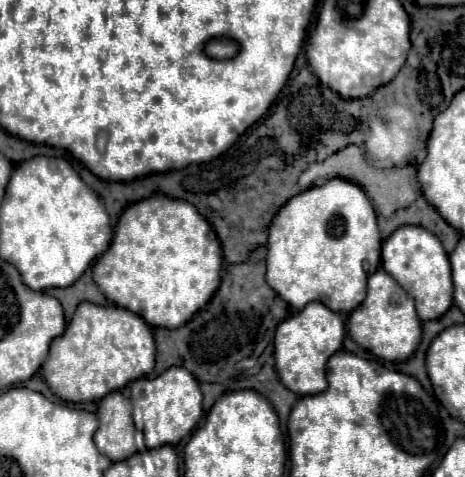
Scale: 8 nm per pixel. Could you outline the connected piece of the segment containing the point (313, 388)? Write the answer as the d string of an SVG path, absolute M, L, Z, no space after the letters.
M310 302L304 310L288 316L276 330L274 336L274 356L276 370L288 390L298 396L320 394L320 390L328 388L326 382L326 364L332 354L342 348L344 340L344 322L338 312L328 310L322 302Z

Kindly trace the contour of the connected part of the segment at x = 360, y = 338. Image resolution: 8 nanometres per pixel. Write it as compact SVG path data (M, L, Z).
M378 270L368 278L366 300L350 314L348 334L356 344L360 344L364 350L370 350L374 356L386 362L404 362L416 352L420 344L422 322L416 316L410 294L398 286L388 272Z

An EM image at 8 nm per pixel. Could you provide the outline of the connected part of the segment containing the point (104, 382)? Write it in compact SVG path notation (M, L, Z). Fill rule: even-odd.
M78 304L74 320L66 332L50 346L50 354L40 368L50 390L66 402L96 402L114 390L122 390L136 378L154 370L156 346L148 324L134 312L118 306Z

